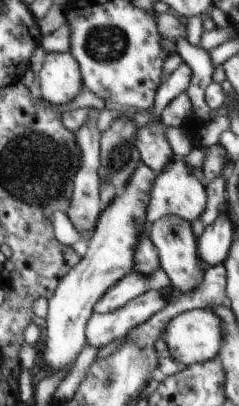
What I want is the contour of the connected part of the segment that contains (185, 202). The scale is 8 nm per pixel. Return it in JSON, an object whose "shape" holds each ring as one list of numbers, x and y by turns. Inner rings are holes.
{"shape":[[173,158,171,163,159,173,151,185,151,201,147,205,147,222,158,222,162,217,178,215,189,222,199,219,207,207,207,191,203,181,199,181,193,174,194,167,185,165,182,158]]}

